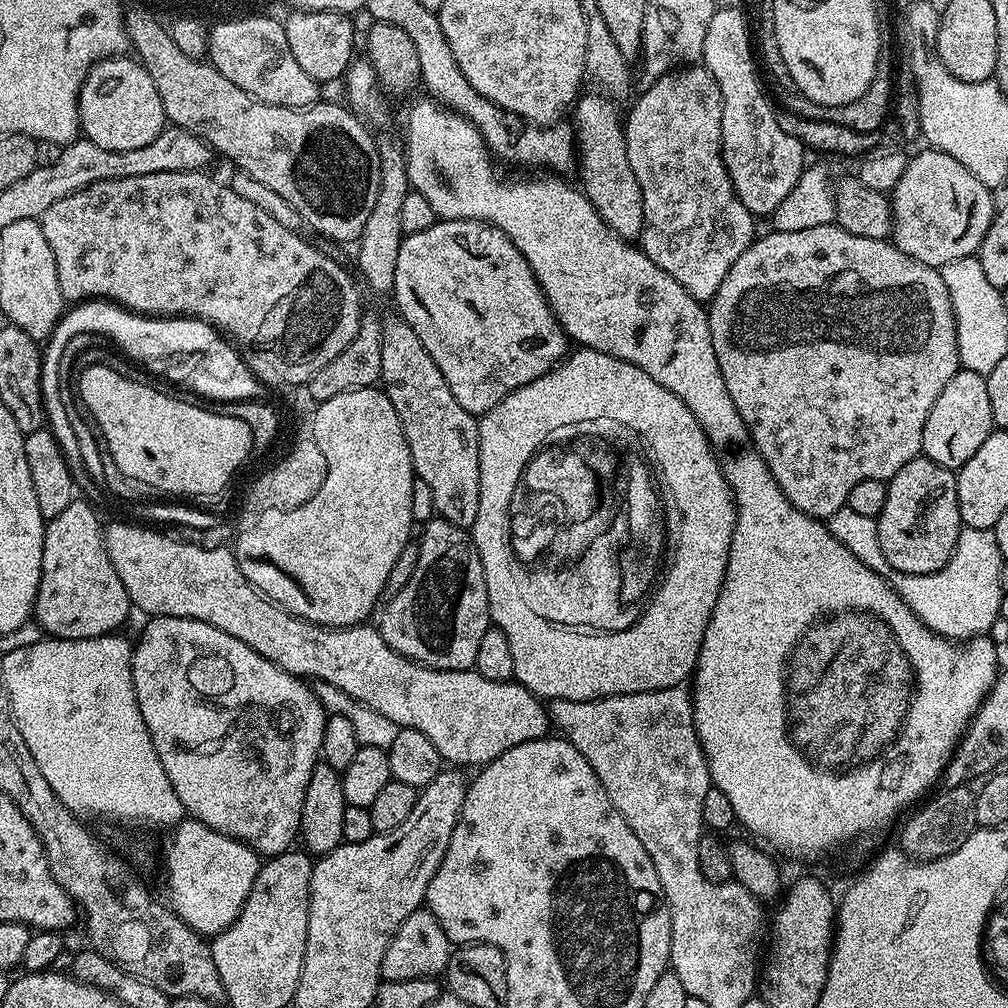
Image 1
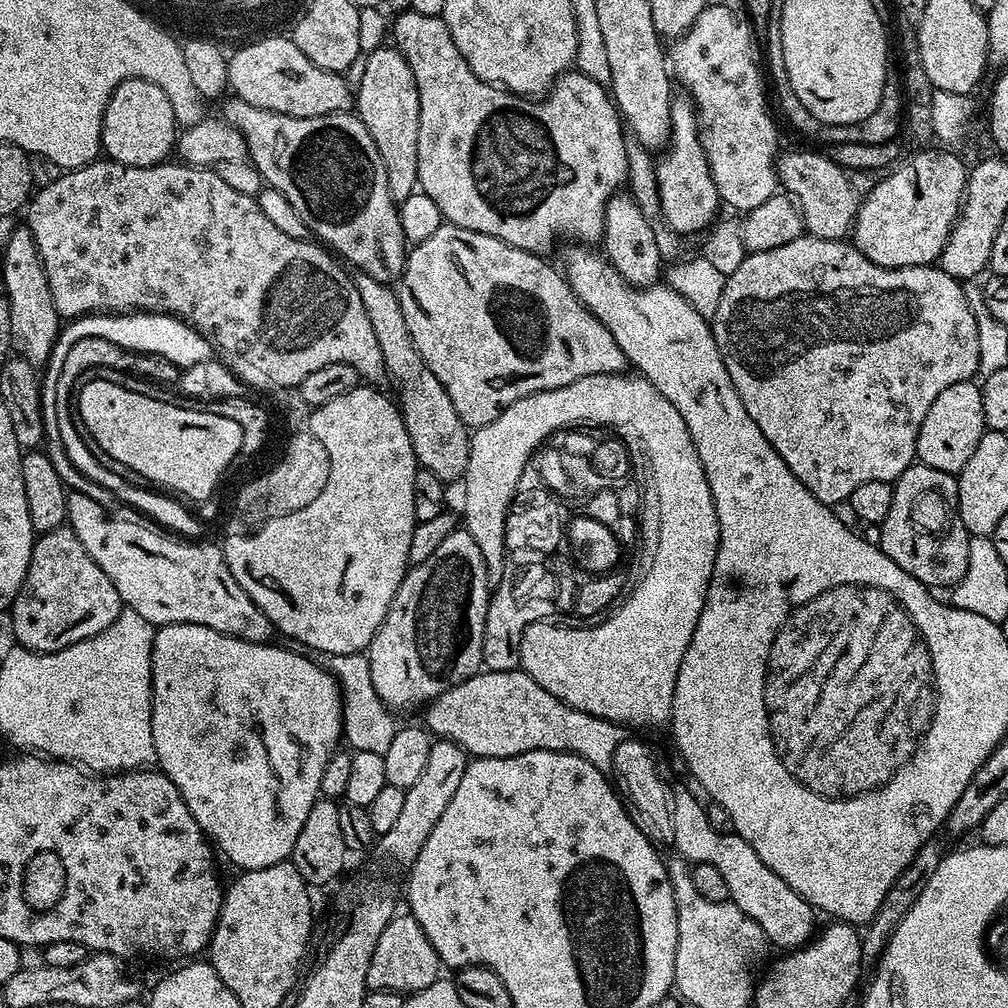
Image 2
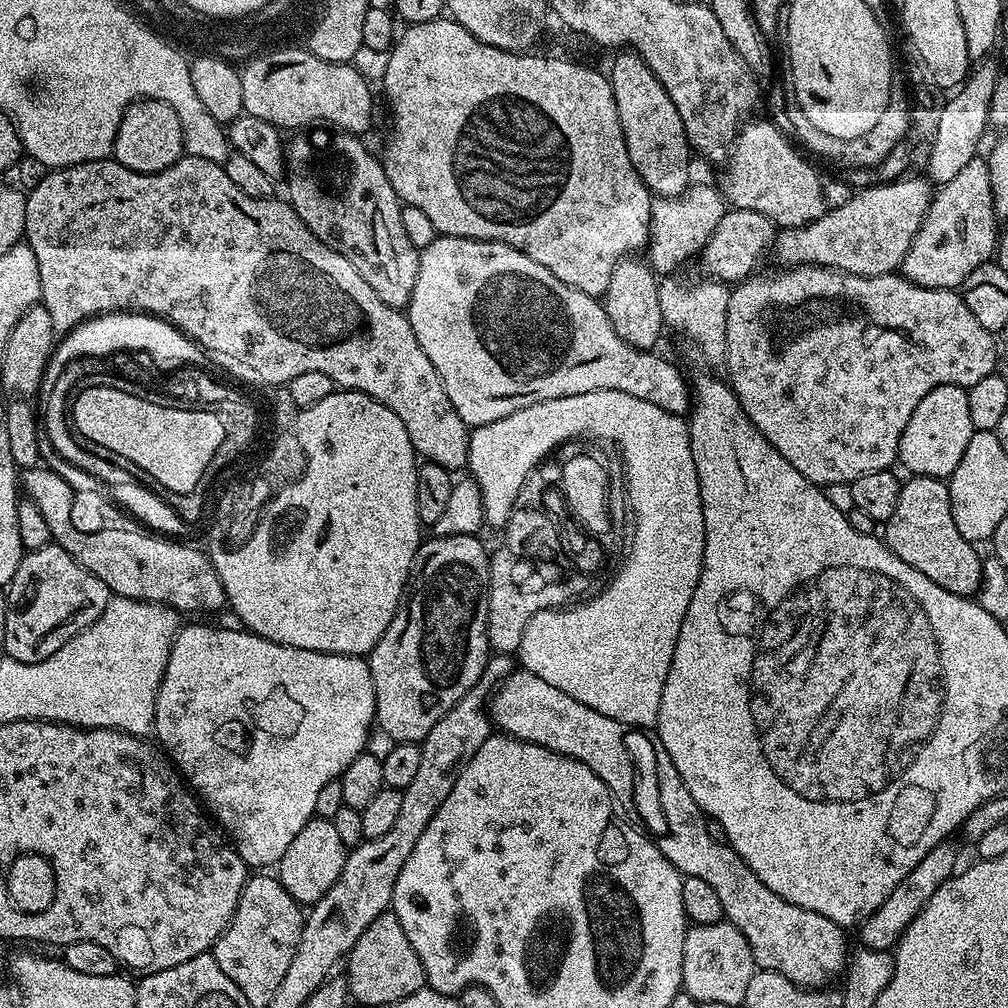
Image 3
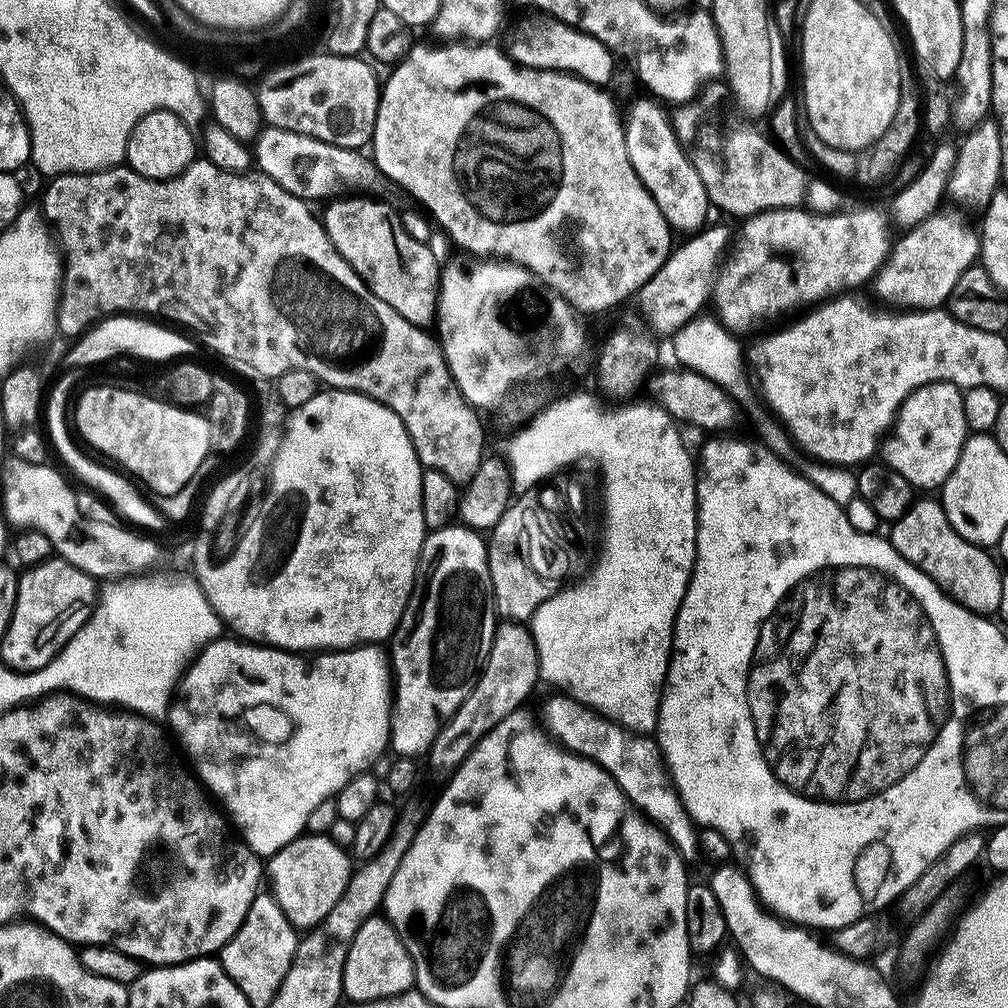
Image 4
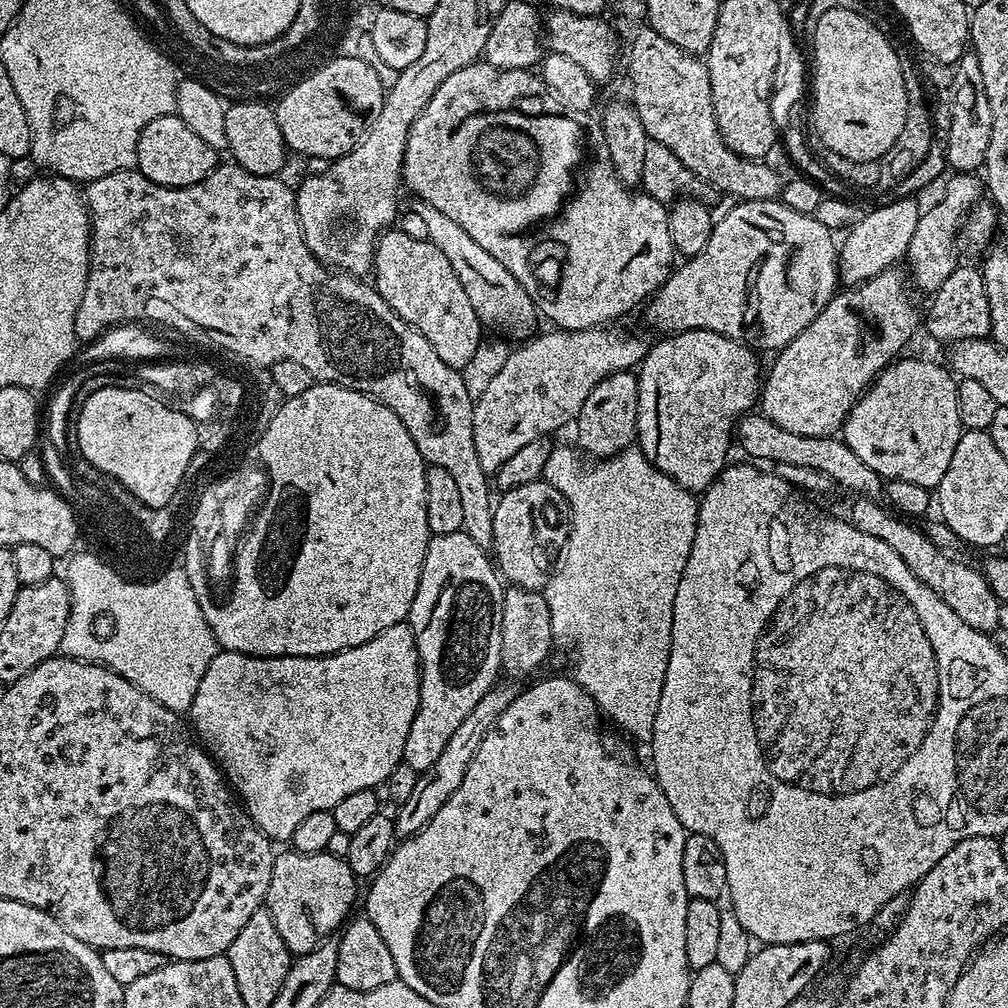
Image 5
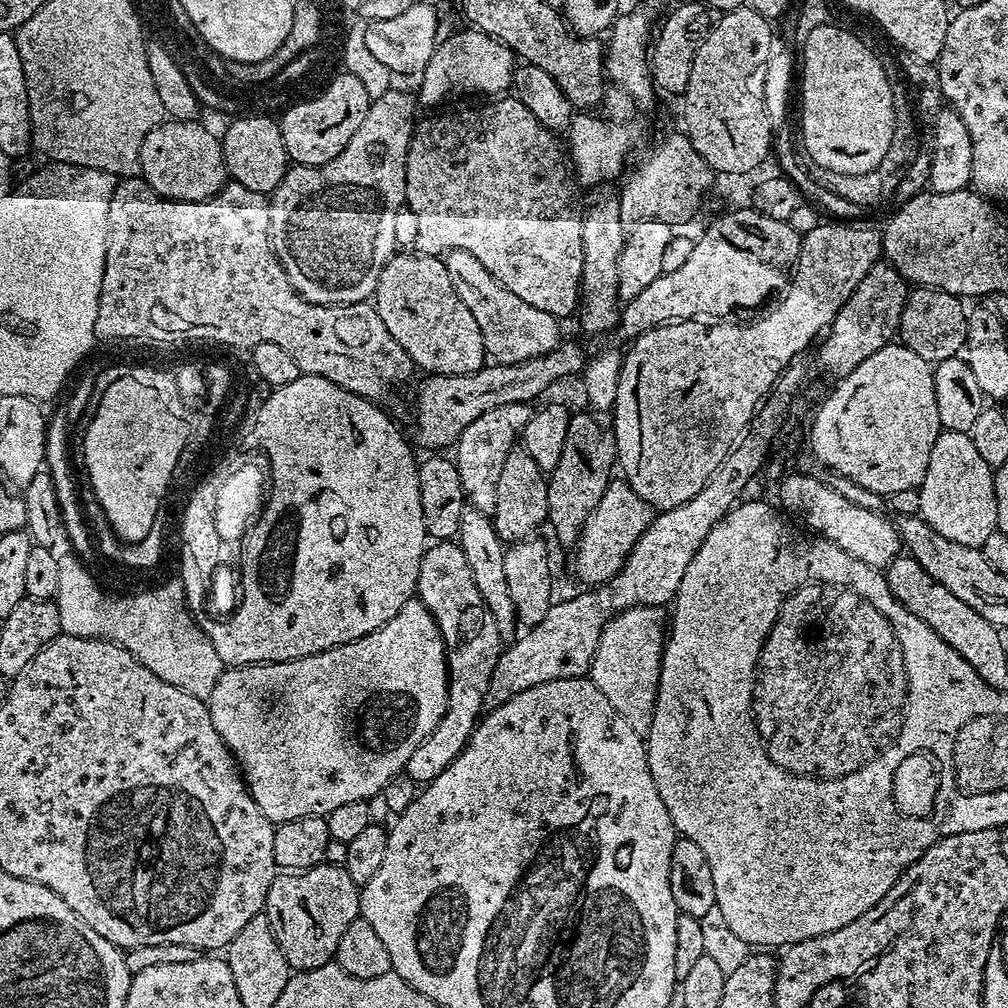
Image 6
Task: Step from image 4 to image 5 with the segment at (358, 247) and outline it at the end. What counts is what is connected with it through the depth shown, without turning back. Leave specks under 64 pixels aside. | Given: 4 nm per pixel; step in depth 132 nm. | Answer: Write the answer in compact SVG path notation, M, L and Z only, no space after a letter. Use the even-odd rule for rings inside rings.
M389 230L377 239L376 242L376 262L374 265L374 287L379 292L380 297L392 307L404 321L416 328L434 346L438 353L438 358L446 362L446 366L457 370L464 370L464 367L476 356L476 351L480 348L480 330L482 323L479 315L475 313L470 304L470 298L466 296L466 291L462 284L458 282L458 277L454 274L454 269L450 262L446 260L446 255L436 249L429 239L419 240L410 238L410 234L399 230Z

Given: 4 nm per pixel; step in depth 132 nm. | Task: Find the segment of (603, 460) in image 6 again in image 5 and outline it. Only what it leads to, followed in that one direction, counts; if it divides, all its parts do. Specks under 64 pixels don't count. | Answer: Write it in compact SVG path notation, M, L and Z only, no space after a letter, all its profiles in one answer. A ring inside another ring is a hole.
M635 371L615 372L594 390L590 390L590 398L582 406L574 421L576 440L581 453L589 452L592 458L616 456L624 449L633 447L636 440L636 419L638 418L638 376Z

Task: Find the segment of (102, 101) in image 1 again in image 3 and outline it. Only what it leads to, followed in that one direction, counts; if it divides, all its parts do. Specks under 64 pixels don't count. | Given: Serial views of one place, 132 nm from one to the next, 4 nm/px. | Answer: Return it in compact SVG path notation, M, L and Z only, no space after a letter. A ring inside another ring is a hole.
M137 100L120 120L112 156L122 166L135 172L161 172L185 155L181 113L161 100Z

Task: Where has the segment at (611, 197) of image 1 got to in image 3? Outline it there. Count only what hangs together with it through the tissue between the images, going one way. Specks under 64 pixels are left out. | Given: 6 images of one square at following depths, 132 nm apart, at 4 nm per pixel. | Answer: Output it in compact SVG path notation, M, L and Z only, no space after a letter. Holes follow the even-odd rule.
M625 258L616 264L610 278L610 286L604 292L602 303L610 318L610 326L630 346L645 350L655 349L660 340L660 328L665 327L659 309L658 277L643 259Z

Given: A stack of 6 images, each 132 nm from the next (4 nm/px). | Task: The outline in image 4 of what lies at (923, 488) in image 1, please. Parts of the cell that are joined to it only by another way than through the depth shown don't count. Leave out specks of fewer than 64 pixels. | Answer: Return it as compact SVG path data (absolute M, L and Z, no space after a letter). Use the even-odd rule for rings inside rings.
M917 499L910 510L902 514L902 518L894 521L891 528L890 539L894 550L898 550L898 554L902 554L906 562L925 572L957 604L975 612L977 616L991 617L999 609L1002 602L1002 582L1005 579L1000 573L1001 565L989 549L966 542L966 538L962 538L958 530L950 526L944 513L944 505L939 499Z

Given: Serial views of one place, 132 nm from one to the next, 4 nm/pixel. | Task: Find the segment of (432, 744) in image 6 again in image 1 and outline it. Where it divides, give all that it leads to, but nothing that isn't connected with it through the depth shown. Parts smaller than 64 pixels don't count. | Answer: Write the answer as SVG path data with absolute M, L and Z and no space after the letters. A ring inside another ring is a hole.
M433 518L423 525L421 532L424 533L421 534L420 540L418 536L418 566L414 574L410 574L410 582L406 582L400 593L387 601L388 605L383 605L384 613L382 608L378 627L385 642L407 660L413 660L426 668L437 668L439 672L467 672L475 665L478 642L490 627L482 562L465 529Z

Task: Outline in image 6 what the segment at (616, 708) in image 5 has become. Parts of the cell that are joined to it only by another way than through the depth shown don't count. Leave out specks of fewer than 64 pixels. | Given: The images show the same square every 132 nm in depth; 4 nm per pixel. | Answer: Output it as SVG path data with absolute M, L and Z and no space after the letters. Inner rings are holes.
M631 486L623 487L609 487L604 496L602 505L604 536L585 535L578 545L578 551L575 553L575 555L577 554L576 572L588 583L585 585L599 586L613 580L623 568L644 531L652 525L654 519L653 506L643 500ZM660 606L628 608L613 617L604 629L592 659L590 679L610 703L645 714L653 711L660 695L660 665L664 663L666 647L664 611Z

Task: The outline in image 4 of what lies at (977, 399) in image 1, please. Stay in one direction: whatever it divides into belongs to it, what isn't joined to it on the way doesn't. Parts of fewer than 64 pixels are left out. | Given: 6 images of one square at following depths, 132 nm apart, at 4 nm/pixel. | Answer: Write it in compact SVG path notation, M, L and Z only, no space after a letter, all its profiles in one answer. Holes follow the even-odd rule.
M937 382L913 389L900 405L887 433L888 441L882 444L882 460L898 470L902 478L909 480L913 489L939 489L954 470L962 454L962 446L970 435L966 426L966 414L962 410L963 397L963 391L955 384Z

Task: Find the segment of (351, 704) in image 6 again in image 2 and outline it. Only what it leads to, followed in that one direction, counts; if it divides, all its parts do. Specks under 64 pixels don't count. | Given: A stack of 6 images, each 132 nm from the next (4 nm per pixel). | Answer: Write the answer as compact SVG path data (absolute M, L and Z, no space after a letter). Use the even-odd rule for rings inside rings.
M166 624L156 628L156 637L152 643L152 733L154 734L154 750L156 751L155 763L158 765L159 771L170 778L170 782L174 782L174 786L178 790L178 794L182 794L182 798L186 802L186 806L190 810L190 814L194 814L194 822L198 822L198 826L204 831L204 835L209 841L229 860L232 864L237 864L240 870L262 870L266 866L274 866L278 862L289 859L294 850L294 842L298 842L298 833L302 830L302 825L306 823L306 814L310 814L310 810L316 804L320 796L320 783L322 782L322 770L326 766L326 762L337 751L338 742L342 740L342 725L344 705L342 703L341 686L337 683L336 677L328 670L327 667L315 664L312 660L307 660L304 656L299 656L296 652L291 652L288 648L275 648L275 643L255 644L254 642L246 642L239 640L233 636L223 636L218 630L210 630L201 624Z

